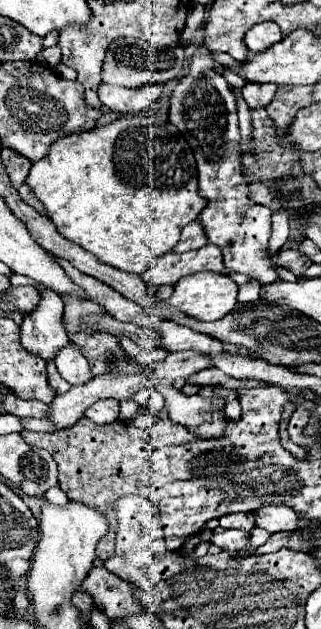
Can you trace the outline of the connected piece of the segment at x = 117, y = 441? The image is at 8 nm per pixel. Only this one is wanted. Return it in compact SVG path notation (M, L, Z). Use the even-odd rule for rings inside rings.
M278 386L238 388L234 392L242 416L240 420L226 420L226 434L222 438L210 438L210 442L206 442L206 438L194 438L184 426L170 420L156 420L154 426L138 430L126 422L98 426L88 418L80 418L74 426L60 432L42 434L24 430L20 436L26 444L52 454L60 468L60 488L70 500L82 500L110 516L110 530L96 548L100 560L108 560L110 554L114 554L118 530L114 504L130 494L142 496L158 508L166 548L178 550L188 536L204 530L210 518L242 512L242 486L250 486L250 490L254 490L254 486L262 486L262 490L268 488L268 482L260 482L260 476L242 474L256 466L268 466L270 460L276 458L276 454L270 452L282 448L278 424L284 404L292 402L292 398ZM228 488L232 488L232 492L228 492Z

